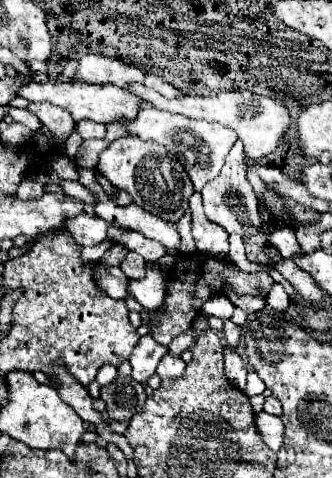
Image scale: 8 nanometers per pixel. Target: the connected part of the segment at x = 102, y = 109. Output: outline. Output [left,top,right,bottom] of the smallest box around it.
[19,81,141,125]

